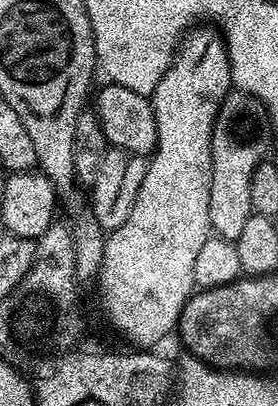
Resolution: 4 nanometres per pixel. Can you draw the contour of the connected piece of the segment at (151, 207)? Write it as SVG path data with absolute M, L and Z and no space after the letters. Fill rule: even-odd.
M196 25L184 34L177 50L175 58L171 61L171 67L163 74L157 89L149 97L151 108L155 114L157 125L157 142L155 150L150 156L145 173L145 181L141 181L141 189L137 193L137 201L133 201L133 209L129 209L129 217L125 217L125 225L107 235L105 245L105 257L101 261L101 269L97 286L99 286L99 299L103 302L103 311L111 322L111 327L119 335L124 335L131 342L130 346L135 349L151 349L159 343L167 334L174 332L179 325L181 309L187 304L187 298L196 290L193 281L193 264L197 261L197 252L201 245L212 234L211 222L209 221L209 185L211 184L211 142L213 141L213 125L219 112L219 106L225 101L225 97L233 89L231 81L231 62L227 56L227 40L223 38L223 32L215 25Z

